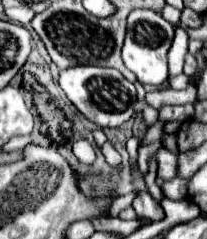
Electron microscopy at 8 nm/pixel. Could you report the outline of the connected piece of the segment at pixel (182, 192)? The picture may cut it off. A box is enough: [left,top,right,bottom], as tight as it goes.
[161,177,189,200]

